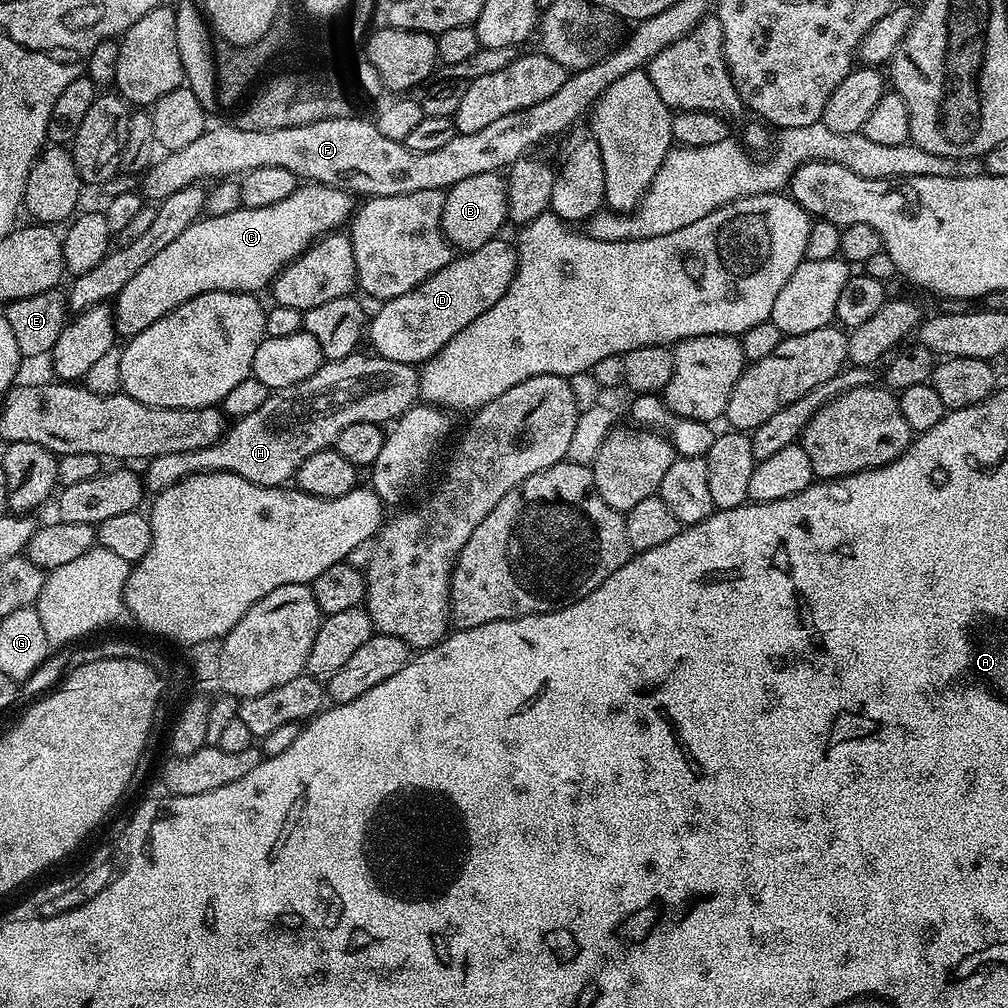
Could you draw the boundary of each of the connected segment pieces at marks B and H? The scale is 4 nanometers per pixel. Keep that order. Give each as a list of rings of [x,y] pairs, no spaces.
[[[501,173],[474,174],[474,178],[465,178],[447,189],[442,206],[442,230],[453,249],[461,253],[478,250],[478,246],[497,239],[508,223],[508,186]]]
[[[353,354],[341,360],[321,363],[321,368],[310,373],[305,380],[297,379],[289,388],[273,391],[266,398],[266,402],[262,402],[262,406],[254,410],[254,414],[239,417],[233,423],[236,425],[233,428],[231,425],[217,444],[182,454],[162,454],[147,461],[145,468],[148,469],[143,469],[142,472],[147,491],[159,494],[196,472],[229,472],[238,474],[238,478],[246,478],[246,482],[254,482],[258,486],[278,488],[287,485],[295,477],[302,462],[306,462],[310,454],[318,454],[323,448],[333,447],[338,434],[346,430],[346,426],[354,426],[354,422],[374,422],[383,425],[384,420],[395,421],[397,416],[417,403],[420,396],[420,374],[413,365],[390,362],[375,354],[360,355]]]

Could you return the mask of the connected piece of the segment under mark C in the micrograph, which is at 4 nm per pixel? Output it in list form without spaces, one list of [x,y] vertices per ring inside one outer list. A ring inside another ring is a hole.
[[[304,182],[294,194],[282,198],[282,202],[274,202],[274,206],[241,206],[230,214],[205,215],[196,220],[122,286],[114,301],[117,333],[124,338],[142,334],[146,326],[203,292],[260,294],[313,240],[349,223],[354,211],[352,200],[349,193],[337,188]]]

